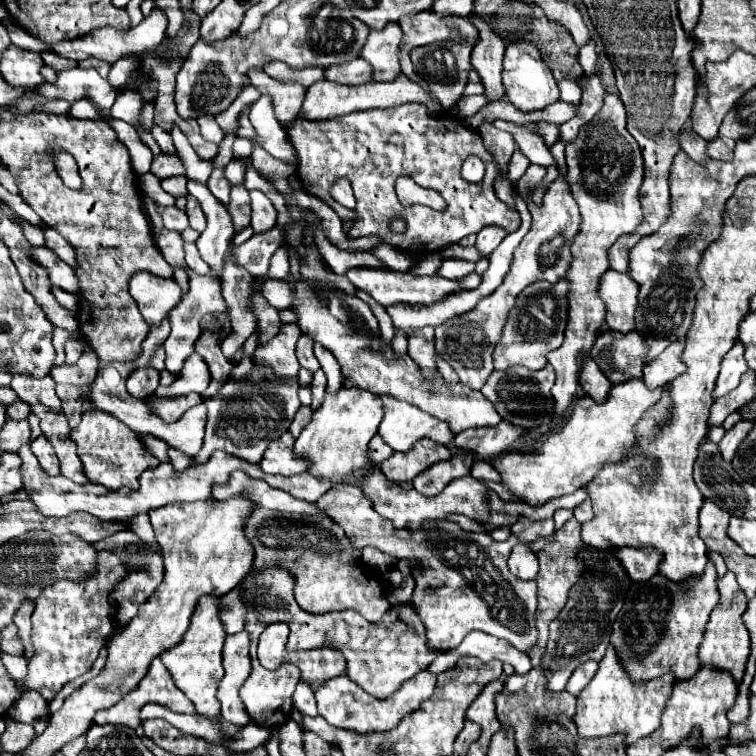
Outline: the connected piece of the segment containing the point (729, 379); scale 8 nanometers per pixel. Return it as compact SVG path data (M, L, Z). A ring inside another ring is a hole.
M738 341L738 345L734 345L734 349L730 349L730 353L726 353L726 357L722 359L722 369L718 373L716 379L716 387L714 387L714 399L724 397L726 393L730 393L734 387L738 387L742 373L746 371L746 361L742 357L742 343Z

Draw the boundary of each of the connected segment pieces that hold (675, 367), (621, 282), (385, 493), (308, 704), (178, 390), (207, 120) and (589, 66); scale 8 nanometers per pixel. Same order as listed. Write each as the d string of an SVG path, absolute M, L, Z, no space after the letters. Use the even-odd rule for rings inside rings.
M674 341L668 349L664 349L650 365L644 367L644 375L642 381L646 385L650 385L650 389L662 387L666 383L670 383L674 377L682 375L686 367L682 367L680 355L682 355L682 345L684 341Z
M608 269L602 275L598 295L606 305L606 323L610 329L628 333L634 331L634 311L638 305L638 285L626 277L626 273L618 273Z
M380 469L370 471L362 479L360 487L372 499L374 509L382 517L388 517L390 521L394 521L394 525L398 525L398 529L418 529L418 527L422 527L422 523L426 519L442 519L442 517L448 517L450 513L460 513L470 519L486 519L488 517L488 503L484 499L486 485L482 485L478 479L474 479L470 475L454 479L438 497L424 497L418 491L410 491L410 493L402 491L392 481L386 481L386 477L382 477L380 473L382 473Z
M298 683L296 685L296 691L294 691L294 707L302 709L304 715L310 715L314 717L318 711L316 711L316 705L314 705L314 691L310 689L310 685L306 683Z
M190 355L182 373L174 379L170 387L159 387L153 395L157 397L172 397L172 395L186 395L186 393L204 393L210 383L210 371L206 361L200 355Z
M200 117L198 123L200 123L200 129L202 129L202 137L206 141L210 141L210 143L220 145L220 141L224 137L224 131L218 127L218 123L214 121L214 117Z
M588 41L584 47L580 47L578 63L584 69L584 75L594 75L596 73L596 45L592 41Z

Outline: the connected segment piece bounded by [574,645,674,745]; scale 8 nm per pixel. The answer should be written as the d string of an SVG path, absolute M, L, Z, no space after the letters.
M610 645L606 649L604 659L598 663L598 671L596 671L594 679L578 695L578 711L574 717L578 735L580 737L606 737L606 735L614 735L614 733L624 733L626 743L632 745L640 737L646 737L654 729L658 729L658 721L660 721L662 709L670 697L672 685L674 685L672 673L666 673L664 677L658 677L646 685L632 683L630 675L620 665L616 649Z

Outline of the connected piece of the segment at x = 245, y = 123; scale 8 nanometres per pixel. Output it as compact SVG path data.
M245 109L244 113L242 113L239 119L239 128L237 131L237 136L247 138L247 139L254 139L255 131L248 118L249 111L250 111L249 109Z

